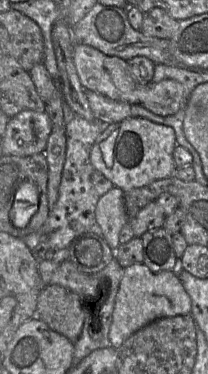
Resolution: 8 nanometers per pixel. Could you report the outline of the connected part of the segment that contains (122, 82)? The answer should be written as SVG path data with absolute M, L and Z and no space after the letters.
M75 43L73 60L80 82L86 90L97 92L115 101L141 105L156 115L175 115L179 110L185 109L191 94L183 84L172 79L139 84L134 80L127 61L105 55L88 45Z

